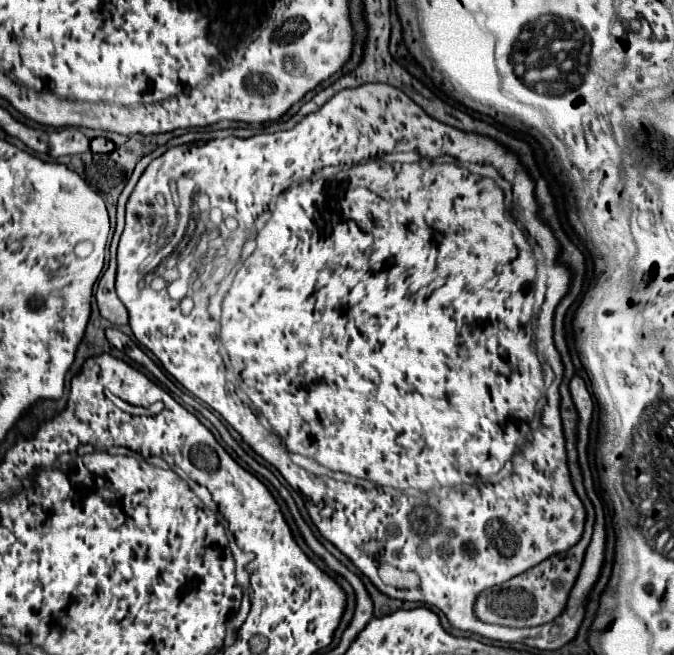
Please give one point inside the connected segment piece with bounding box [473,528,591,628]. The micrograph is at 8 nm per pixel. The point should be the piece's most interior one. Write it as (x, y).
(535, 597)

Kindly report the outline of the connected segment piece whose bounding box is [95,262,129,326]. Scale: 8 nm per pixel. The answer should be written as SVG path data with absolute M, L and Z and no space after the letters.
M111 262L109 268L105 270L105 274L101 276L95 298L97 298L97 306L99 306L99 312L103 318L107 318L115 326L127 324L127 320L129 320L127 310L115 294L115 262Z

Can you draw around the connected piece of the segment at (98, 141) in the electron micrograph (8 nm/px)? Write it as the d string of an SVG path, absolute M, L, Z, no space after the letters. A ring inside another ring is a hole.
M93 138L91 140L91 150L97 152L97 154L109 154L115 150L115 144L107 138Z

